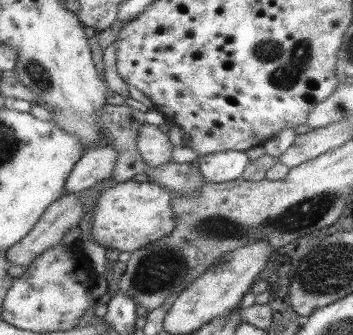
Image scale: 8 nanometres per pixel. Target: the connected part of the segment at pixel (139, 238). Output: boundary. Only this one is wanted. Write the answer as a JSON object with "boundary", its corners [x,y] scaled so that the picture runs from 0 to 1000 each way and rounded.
{"boundary":[[[433,540],[329,543],[292,567],[263,621],[258,651],[263,707],[295,740],[377,755],[445,716],[479,704],[501,657],[487,621],[487,579]]]}

